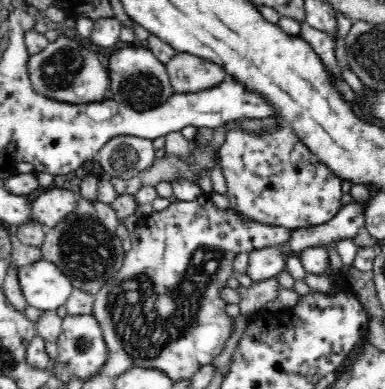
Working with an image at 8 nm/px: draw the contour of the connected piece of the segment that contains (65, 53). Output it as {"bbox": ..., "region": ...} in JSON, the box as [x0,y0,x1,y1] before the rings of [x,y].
{"bbox":[28,34,109,105],"region":[[[59,34],[53,42],[36,54],[29,54],[28,81],[32,90],[44,98],[70,105],[103,101],[109,96],[109,77],[98,55],[76,39]]]}

